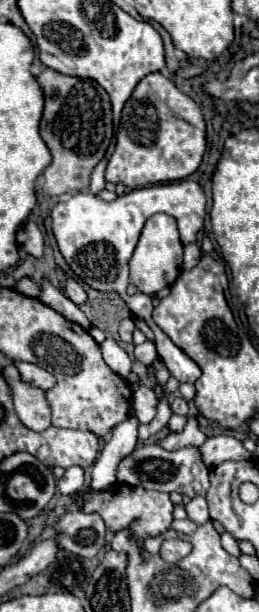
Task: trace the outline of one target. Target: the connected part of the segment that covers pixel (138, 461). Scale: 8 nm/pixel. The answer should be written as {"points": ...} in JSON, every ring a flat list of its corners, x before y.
{"points":[[157,444,141,446,131,456,127,456,119,470,117,480,127,482,131,486,141,486,147,490,159,490,159,492,179,492,189,498,193,496,205,496,209,490,209,468,201,460,201,450,197,446,185,446,175,452,167,452]]}

